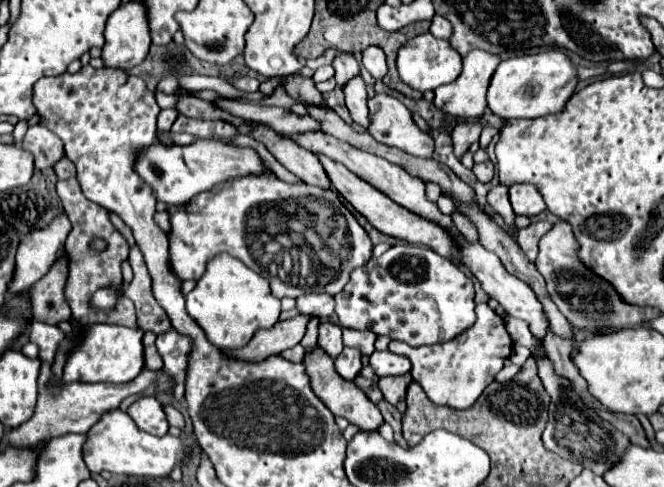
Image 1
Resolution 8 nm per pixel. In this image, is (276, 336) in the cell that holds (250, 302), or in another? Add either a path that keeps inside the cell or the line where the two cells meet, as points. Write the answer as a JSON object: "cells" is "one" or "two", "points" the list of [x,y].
{"cells":"two","points":[[224,350],[236,351],[246,347],[258,330],[274,327],[279,320]]}

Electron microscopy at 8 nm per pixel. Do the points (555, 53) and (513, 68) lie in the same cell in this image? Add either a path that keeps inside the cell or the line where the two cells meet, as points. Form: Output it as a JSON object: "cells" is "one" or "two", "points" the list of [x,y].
{"cells":"one","points":[[532,69]]}

